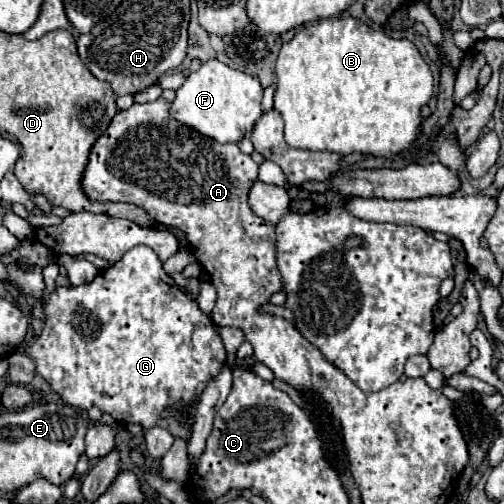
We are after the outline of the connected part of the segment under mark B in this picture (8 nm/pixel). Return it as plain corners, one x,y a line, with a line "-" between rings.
329,18
309,26
311,36
295,36
279,50
275,76
275,110
285,120
285,140
293,148
329,150
335,154
361,152
393,158
413,146
421,134
421,108
433,96
433,76
417,46
369,28
357,18

